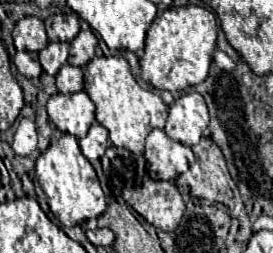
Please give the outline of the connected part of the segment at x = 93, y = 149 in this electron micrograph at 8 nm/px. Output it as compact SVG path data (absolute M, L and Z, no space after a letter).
M93 123L91 129L89 129L89 133L87 133L83 139L79 139L79 145L81 145L83 155L85 155L95 167L99 167L99 159L103 157L105 149L109 147L109 133L107 133L107 129L105 129L103 125Z

